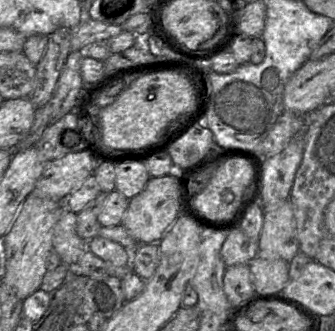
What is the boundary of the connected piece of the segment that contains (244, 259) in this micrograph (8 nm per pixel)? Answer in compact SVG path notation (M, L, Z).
M239 227L227 236L221 248L221 256L226 267L249 264L258 256L258 240L252 240Z

